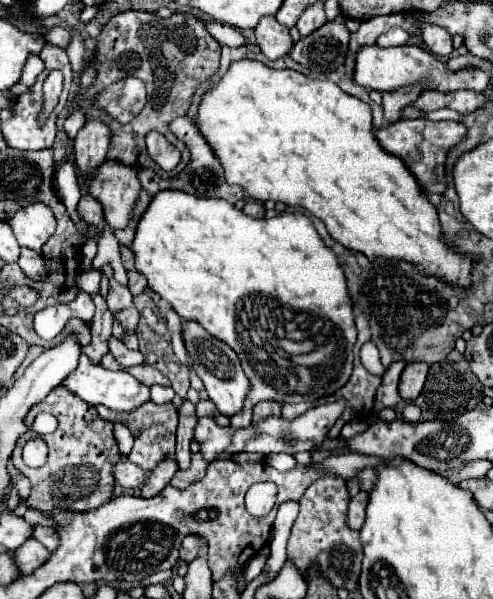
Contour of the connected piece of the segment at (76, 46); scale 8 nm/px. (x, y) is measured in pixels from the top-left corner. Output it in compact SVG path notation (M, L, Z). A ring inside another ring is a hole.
M75 36L75 40L69 44L67 48L67 56L71 60L71 66L73 66L73 72L79 74L81 68L83 68L83 54L85 54L85 46L83 46L83 40L79 36Z

